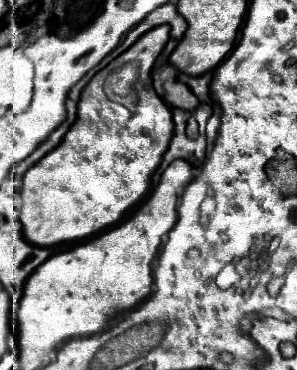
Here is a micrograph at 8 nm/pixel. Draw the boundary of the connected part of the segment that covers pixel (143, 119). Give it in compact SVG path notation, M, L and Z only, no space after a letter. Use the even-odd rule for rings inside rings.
M168 24L156 26L150 32L146 32L124 54L120 54L106 68L102 68L82 90L82 96L78 102L78 118L70 126L62 142L24 174L24 184L20 190L20 198L22 198L20 222L22 222L24 238L30 244L48 248L48 246L56 246L62 242L84 240L90 234L96 234L116 224L120 216L146 194L152 174L160 166L162 156L172 138L172 112L152 86L152 66L168 40L170 40L170 26ZM130 62L136 62L140 68L140 94L138 94L140 102L136 104L134 110L128 110L126 106L108 100L108 96L104 94L106 76Z

